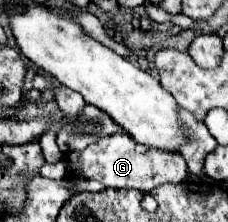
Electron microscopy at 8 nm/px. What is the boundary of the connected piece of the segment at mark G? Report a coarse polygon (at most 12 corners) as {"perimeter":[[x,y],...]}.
{"perimeter":[[128,134],[78,154],[78,178],[150,192],[188,178],[178,152]]}

